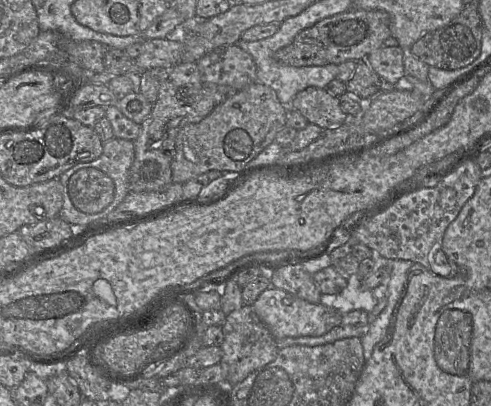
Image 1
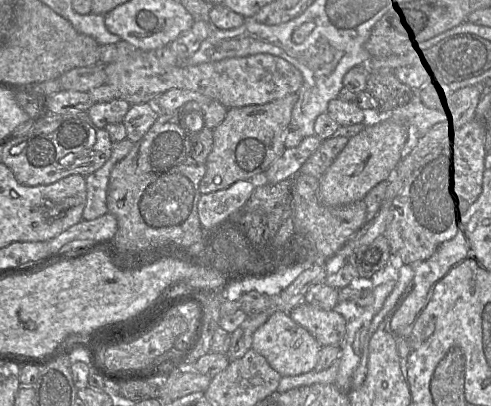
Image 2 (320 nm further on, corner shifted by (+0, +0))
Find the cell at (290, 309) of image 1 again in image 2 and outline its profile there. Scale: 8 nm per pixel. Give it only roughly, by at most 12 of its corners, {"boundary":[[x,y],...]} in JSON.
{"boundary":[[277,311],[252,349],[282,377],[313,371],[321,345]]}

